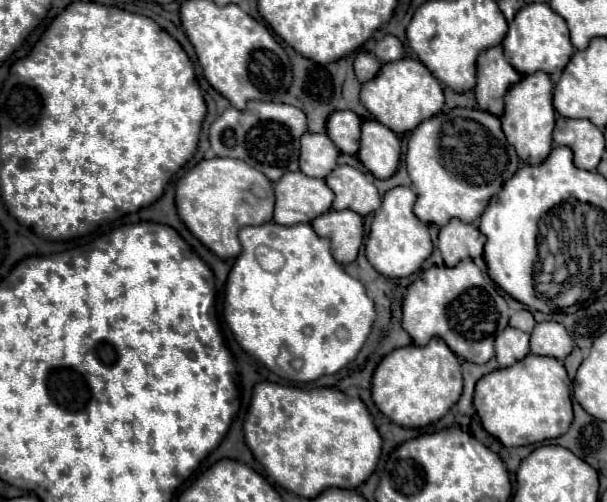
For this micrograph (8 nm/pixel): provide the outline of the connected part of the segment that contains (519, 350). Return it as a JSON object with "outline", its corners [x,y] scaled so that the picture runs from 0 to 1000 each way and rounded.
{"outline":[[[835,651],[829,663],[815,671],[815,711],[825,731],[839,731],[868,707],[871,707],[871,667],[868,663]]]}

